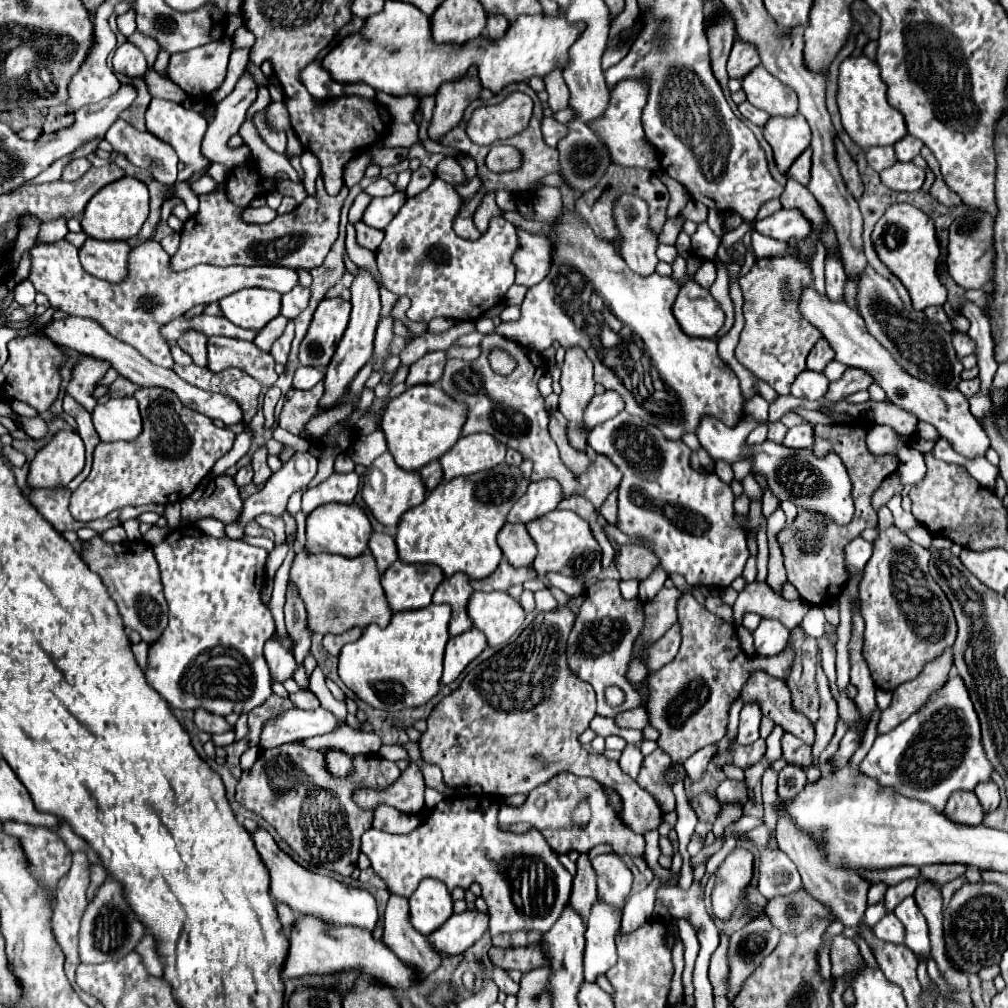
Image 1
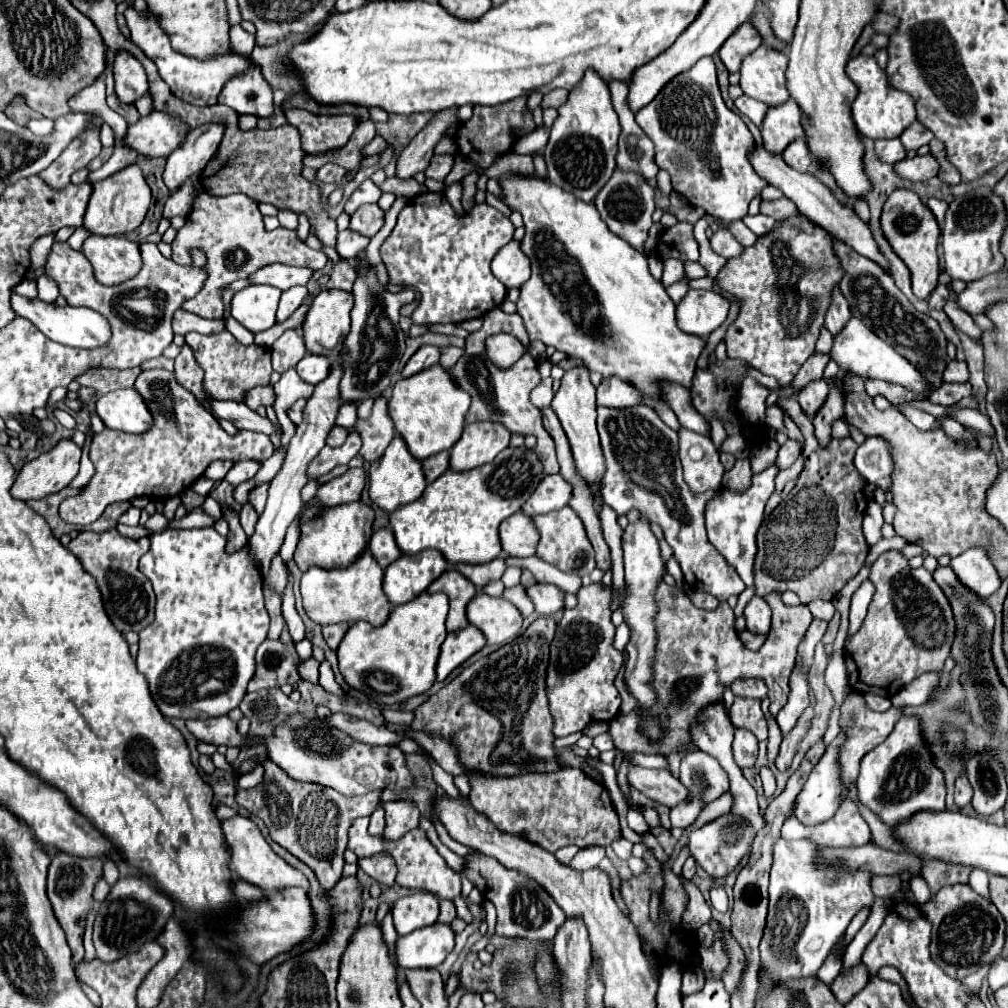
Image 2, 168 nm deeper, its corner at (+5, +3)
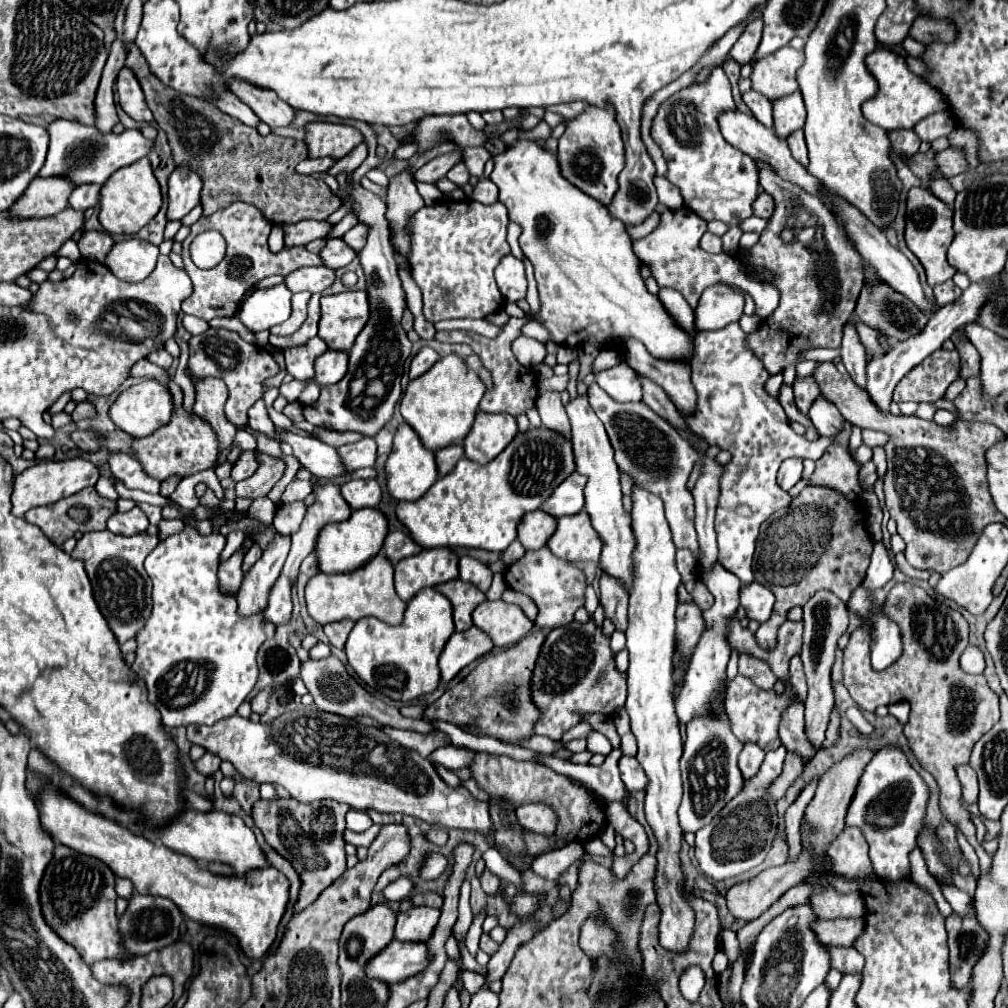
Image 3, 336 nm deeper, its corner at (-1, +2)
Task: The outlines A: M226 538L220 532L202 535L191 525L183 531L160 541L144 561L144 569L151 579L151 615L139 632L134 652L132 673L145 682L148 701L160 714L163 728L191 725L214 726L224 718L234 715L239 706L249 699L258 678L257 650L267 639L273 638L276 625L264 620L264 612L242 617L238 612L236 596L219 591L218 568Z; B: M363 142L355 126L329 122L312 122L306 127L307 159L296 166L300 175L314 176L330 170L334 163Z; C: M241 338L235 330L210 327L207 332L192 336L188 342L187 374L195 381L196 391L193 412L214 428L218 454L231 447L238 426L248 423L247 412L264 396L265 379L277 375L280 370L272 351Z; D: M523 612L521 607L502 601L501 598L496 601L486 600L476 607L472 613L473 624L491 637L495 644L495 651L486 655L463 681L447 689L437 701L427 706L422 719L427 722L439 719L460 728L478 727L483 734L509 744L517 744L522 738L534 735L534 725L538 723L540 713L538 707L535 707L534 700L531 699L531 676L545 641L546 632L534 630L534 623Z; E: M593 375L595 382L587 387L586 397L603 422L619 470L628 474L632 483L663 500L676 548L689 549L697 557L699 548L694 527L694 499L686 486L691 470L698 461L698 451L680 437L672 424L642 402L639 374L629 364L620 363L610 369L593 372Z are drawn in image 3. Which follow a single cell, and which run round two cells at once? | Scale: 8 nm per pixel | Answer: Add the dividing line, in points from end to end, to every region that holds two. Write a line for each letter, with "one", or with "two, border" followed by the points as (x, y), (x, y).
A: one
B: two, border (307, 156), (330, 156), (338, 159)
C: two, border (195, 381), (212, 376), (224, 383), (227, 390), (224, 415), (237, 426)
D: two, border (533, 630), (512, 645), (495, 650)
E: two, border (594, 383), (596, 382), (616, 400), (641, 402)

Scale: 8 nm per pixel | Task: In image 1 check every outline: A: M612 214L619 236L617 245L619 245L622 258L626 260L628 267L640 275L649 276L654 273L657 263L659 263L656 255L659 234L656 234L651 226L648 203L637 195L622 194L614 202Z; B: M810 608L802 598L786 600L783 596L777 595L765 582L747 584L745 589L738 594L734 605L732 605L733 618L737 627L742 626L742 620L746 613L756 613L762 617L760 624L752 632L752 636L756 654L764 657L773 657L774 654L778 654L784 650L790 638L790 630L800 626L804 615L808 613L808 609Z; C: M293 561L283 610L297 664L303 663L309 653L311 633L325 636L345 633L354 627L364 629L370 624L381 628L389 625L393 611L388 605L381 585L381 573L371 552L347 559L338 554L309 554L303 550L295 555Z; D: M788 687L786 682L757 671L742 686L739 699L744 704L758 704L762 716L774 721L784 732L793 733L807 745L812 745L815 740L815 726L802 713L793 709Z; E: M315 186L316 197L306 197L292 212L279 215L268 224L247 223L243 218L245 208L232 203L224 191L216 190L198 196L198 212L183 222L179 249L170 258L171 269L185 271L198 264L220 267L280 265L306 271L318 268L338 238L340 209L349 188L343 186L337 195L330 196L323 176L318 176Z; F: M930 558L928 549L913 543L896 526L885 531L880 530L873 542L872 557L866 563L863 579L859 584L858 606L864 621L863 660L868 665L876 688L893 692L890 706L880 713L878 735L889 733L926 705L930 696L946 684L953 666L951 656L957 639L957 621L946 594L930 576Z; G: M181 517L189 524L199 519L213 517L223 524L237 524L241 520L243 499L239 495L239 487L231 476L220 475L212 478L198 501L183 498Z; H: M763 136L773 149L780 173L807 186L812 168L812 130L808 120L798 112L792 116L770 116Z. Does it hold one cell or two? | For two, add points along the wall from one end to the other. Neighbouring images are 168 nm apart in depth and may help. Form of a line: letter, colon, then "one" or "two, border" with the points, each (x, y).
A: one
B: two, border (762, 617), (775, 617), (789, 630)
C: two, border (289, 582), (298, 591), (298, 596), (304, 604), (307, 626), (311, 632)
D: one
E: one
F: two, border (951, 648), (949, 647), (934, 660), (931, 660), (915, 677), (902, 682), (893, 692)
G: one
H: two, border (809, 146), (791, 163), (786, 174)

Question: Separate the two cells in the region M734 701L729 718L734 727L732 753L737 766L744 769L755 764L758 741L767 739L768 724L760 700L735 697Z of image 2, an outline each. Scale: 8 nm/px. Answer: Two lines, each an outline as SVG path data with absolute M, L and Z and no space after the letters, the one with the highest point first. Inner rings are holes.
M735 697L730 708L730 721L734 729L747 729L758 741L768 737L768 724L764 719L761 701L752 698Z
M734 729L732 753L739 768L753 767L757 760L758 740L747 729Z

